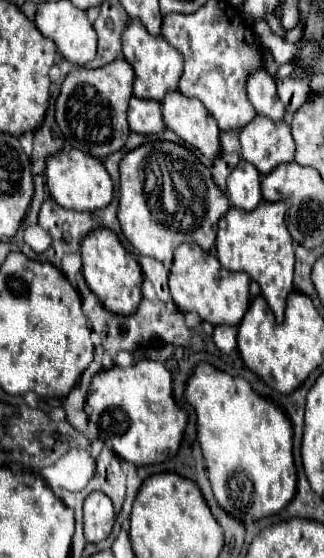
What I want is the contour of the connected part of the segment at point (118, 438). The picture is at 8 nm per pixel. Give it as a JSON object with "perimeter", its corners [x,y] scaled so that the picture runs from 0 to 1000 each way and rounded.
{"perimeter":[[[438,643],[401,658],[340,658],[309,665],[278,690],[265,740],[333,790],[352,812],[414,833],[500,830],[556,805],[580,740],[543,722],[531,704],[531,672],[494,647]]]}

